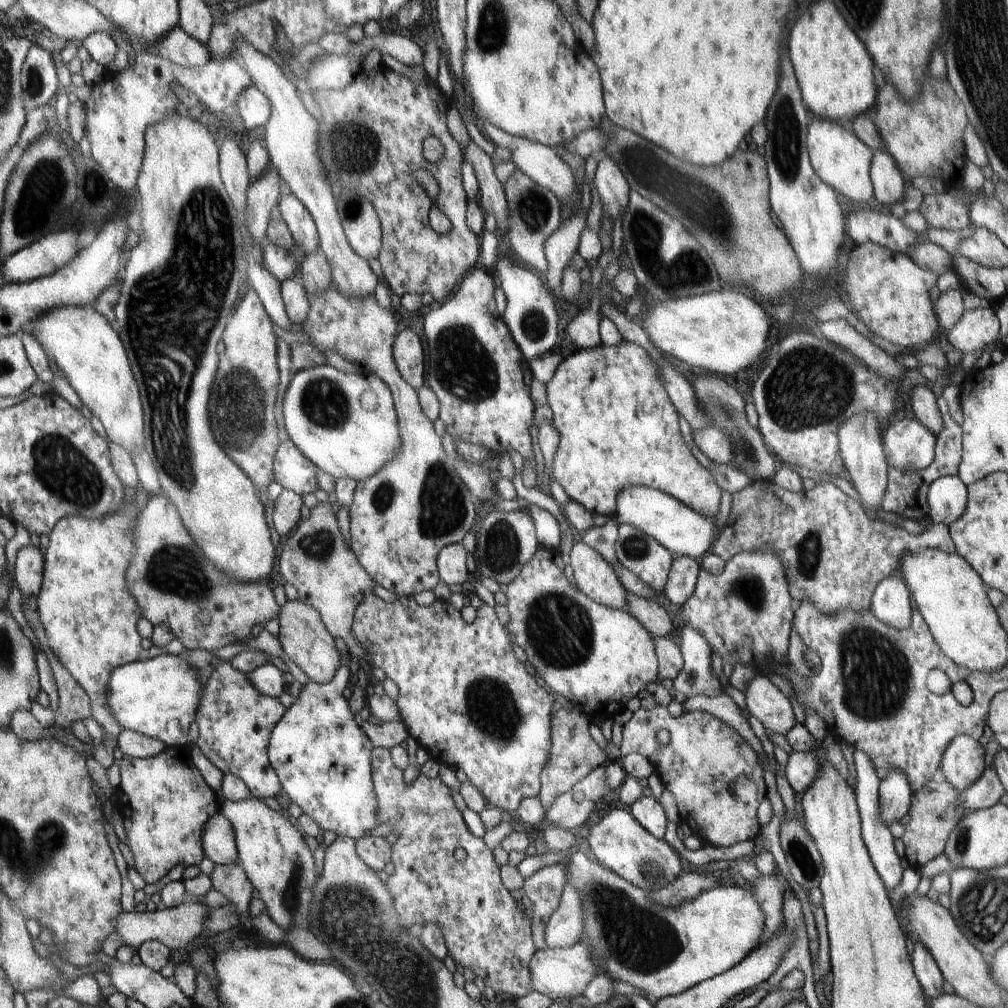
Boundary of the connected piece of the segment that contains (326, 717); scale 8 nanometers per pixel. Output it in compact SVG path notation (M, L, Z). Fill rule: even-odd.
M342 656L341 666L329 683L306 683L300 690L296 702L286 709L286 714L276 723L274 730L271 730L267 750L271 767L275 770L283 789L283 801L296 804L304 814L308 814L318 824L320 829L348 836L352 840L370 836L371 830L380 824L372 780L372 742L354 721L348 702L342 696L342 692L350 687L349 667L355 664L351 657Z

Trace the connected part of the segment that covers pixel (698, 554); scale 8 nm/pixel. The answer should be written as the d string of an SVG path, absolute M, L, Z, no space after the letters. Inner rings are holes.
M628 486L620 490L616 498L616 512L613 515L614 522L630 524L646 534L655 538L664 548L667 548L675 556L690 557L700 560L720 534L720 527L715 518L704 516L700 512L690 510L686 504L676 500L673 496L646 486Z

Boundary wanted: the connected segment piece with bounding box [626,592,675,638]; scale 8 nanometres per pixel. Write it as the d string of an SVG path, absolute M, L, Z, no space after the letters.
M626 592L626 612L632 615L653 637L672 637L675 628L668 612L658 600L640 598Z

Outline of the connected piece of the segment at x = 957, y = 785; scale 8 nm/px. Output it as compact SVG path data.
M956 736L944 751L939 769L954 790L961 793L982 776L987 766L985 752L984 746L975 738Z

